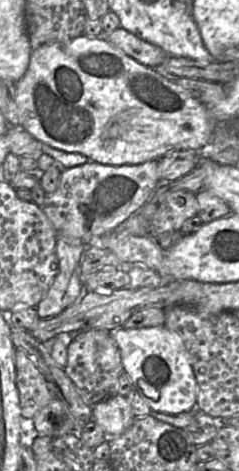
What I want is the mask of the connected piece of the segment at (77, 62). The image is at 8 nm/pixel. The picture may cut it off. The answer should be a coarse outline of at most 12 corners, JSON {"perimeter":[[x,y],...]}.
{"perimeter":[[105,37],[42,45],[20,127],[103,165],[200,150],[210,106]]}

